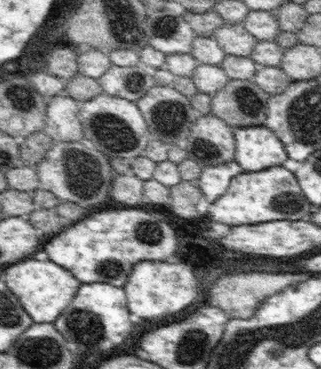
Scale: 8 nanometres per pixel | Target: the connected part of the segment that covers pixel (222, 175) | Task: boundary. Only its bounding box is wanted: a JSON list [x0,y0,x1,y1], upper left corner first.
[195,160,241,204]

